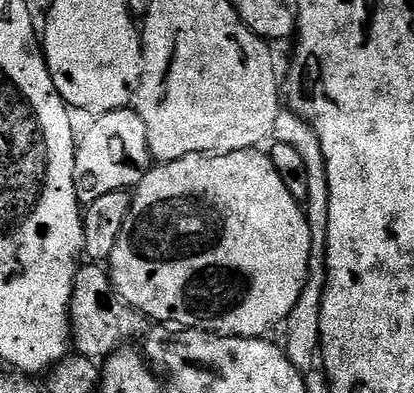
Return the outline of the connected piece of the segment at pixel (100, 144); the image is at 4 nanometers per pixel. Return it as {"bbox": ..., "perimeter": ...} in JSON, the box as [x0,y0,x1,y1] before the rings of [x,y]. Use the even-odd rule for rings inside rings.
{"bbox":[74,108,152,204],"perimeter":[[[132,108],[99,114],[76,142],[74,187],[79,203],[89,204],[100,196],[117,190],[133,191],[150,171],[152,159],[144,120]]]}

